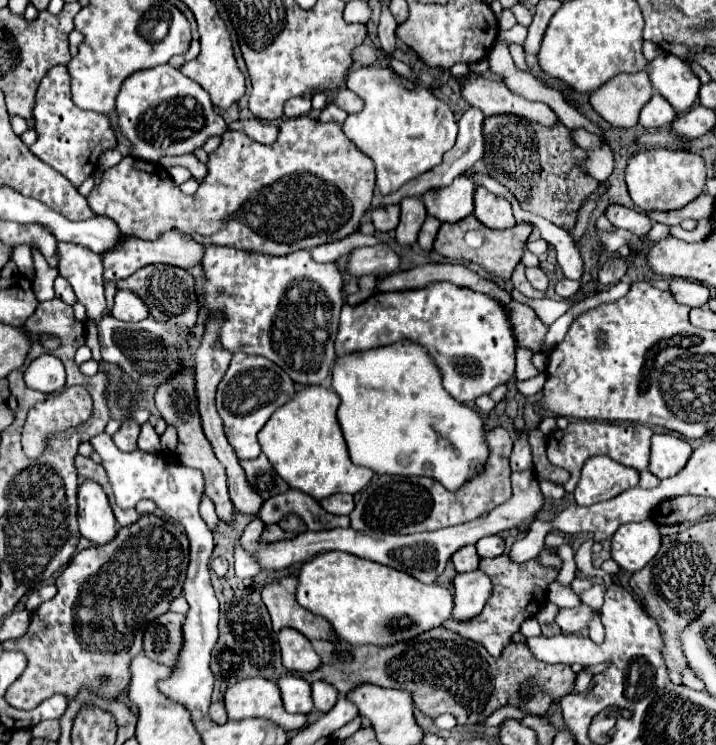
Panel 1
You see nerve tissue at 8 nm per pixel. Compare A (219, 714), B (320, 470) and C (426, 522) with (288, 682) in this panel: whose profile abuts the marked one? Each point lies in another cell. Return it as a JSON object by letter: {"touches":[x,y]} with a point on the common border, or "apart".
{"A":"apart","B":"apart","C":"apart"}

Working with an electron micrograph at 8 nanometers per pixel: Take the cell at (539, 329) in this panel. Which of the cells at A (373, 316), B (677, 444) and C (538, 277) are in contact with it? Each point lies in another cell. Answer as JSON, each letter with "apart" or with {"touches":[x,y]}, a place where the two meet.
{"A":{"touches":[511,326]},"B":"apart","C":"apart"}

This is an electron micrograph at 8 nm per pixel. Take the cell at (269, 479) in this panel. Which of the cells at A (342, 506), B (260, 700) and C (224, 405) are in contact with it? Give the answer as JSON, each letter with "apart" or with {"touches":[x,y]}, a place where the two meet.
{"A":"apart","B":"apart","C":{"touches":[252,458]}}

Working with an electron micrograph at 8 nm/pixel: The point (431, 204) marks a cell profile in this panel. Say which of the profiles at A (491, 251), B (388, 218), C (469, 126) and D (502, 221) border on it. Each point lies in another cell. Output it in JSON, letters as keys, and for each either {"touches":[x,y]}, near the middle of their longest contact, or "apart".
{"A":{"touches":[458,220]},"B":"apart","C":{"touches":[442,186]},"D":{"touches":[473,199]}}

